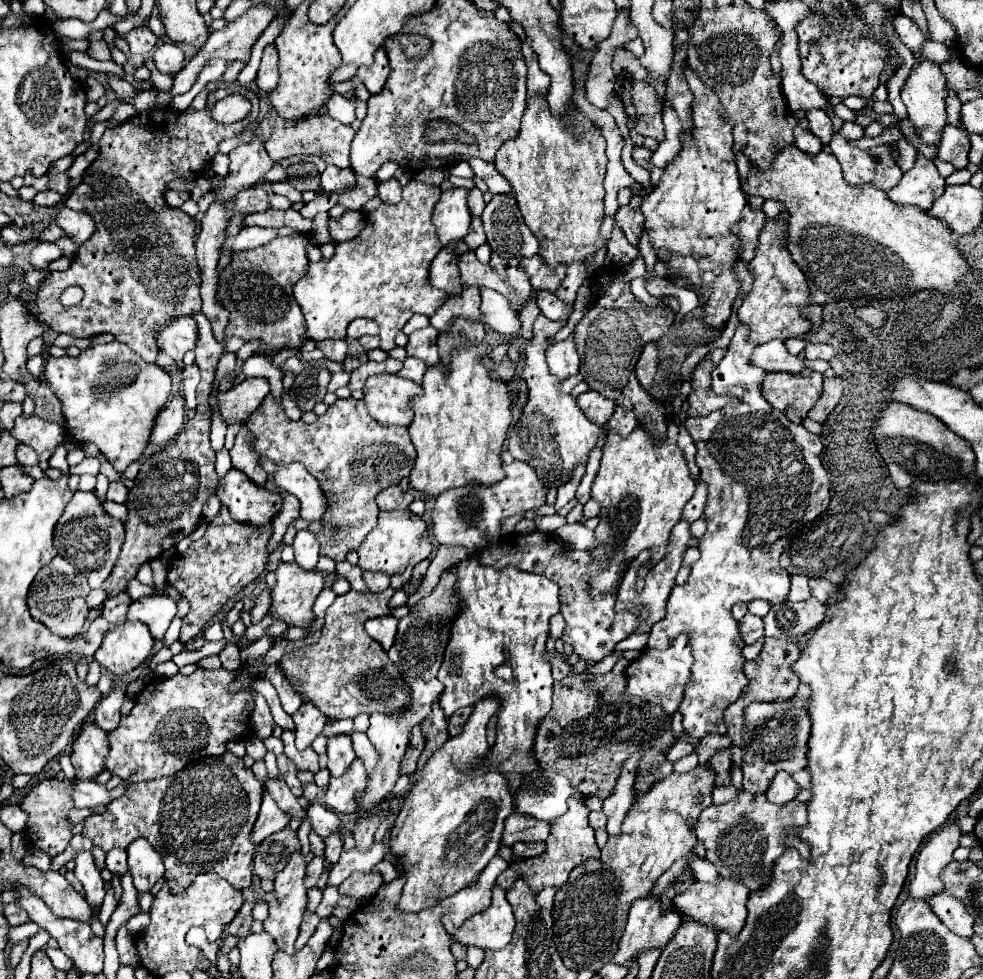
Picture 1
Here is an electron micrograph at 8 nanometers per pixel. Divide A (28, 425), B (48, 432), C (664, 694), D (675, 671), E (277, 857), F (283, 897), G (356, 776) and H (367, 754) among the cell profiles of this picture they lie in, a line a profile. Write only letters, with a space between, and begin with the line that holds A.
A B
C D
E
F
G
H

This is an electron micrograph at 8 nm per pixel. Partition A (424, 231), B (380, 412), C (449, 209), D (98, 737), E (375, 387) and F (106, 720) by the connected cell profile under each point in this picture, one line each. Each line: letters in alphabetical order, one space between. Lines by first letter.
A
B E
C
D
F

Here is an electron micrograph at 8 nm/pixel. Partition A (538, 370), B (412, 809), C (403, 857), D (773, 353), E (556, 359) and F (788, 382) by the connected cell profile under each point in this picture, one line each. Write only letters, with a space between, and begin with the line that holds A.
A
B C
D
E
F

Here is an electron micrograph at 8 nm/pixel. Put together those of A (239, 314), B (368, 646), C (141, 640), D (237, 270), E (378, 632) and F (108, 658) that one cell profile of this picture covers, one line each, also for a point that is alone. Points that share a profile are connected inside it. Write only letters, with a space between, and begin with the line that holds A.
A D
B
C F
E

